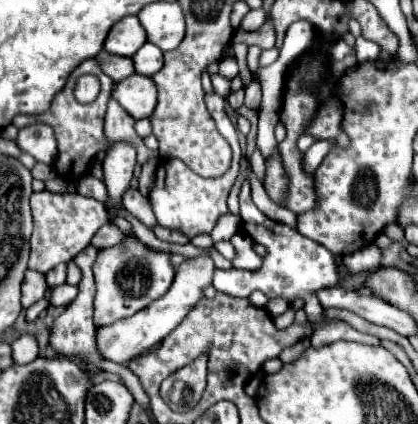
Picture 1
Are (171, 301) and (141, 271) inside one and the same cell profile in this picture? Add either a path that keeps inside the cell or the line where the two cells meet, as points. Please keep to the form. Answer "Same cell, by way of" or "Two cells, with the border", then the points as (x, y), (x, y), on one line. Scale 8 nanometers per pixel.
Two cells, with the border (98, 328), (113, 325), (119, 319), (131, 317), (137, 311), (143, 310), (147, 305), (165, 295), (173, 284), (176, 268)

